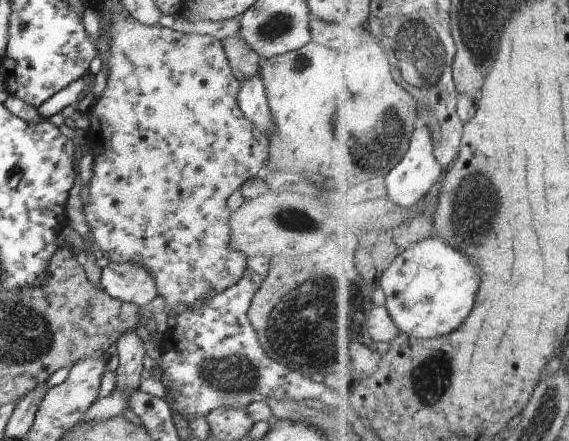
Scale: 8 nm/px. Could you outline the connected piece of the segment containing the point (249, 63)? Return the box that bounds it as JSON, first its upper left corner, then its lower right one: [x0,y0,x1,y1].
[221,38,261,84]

